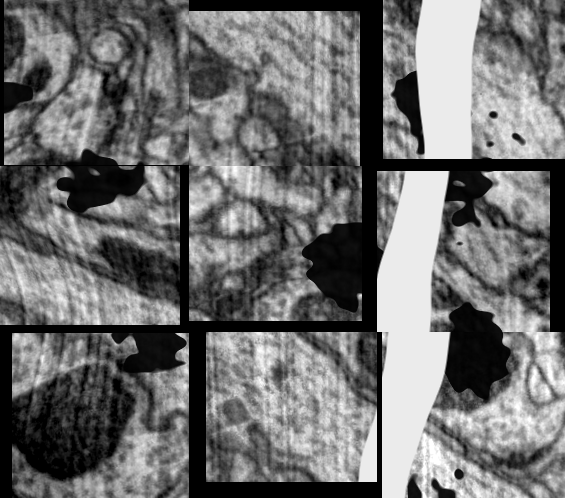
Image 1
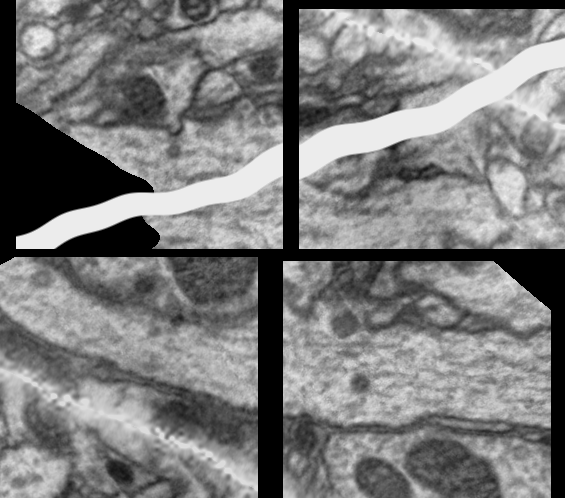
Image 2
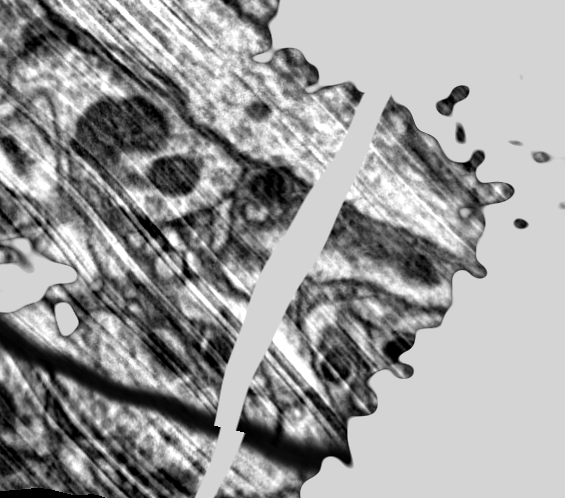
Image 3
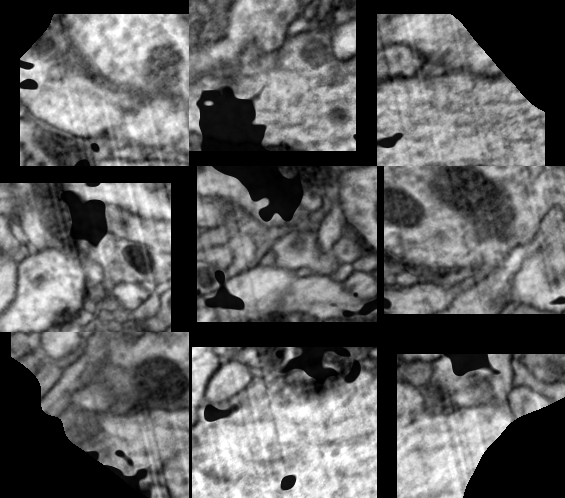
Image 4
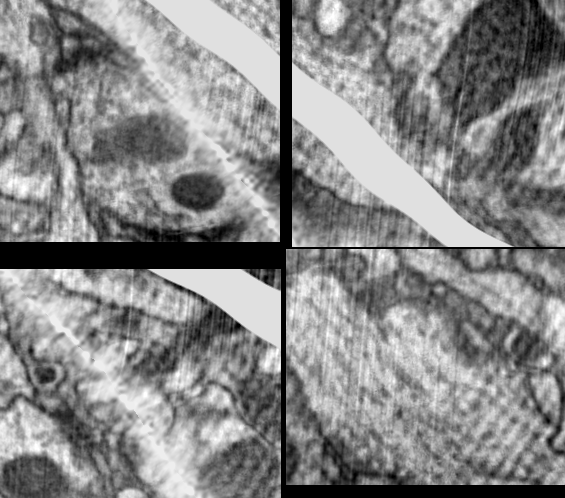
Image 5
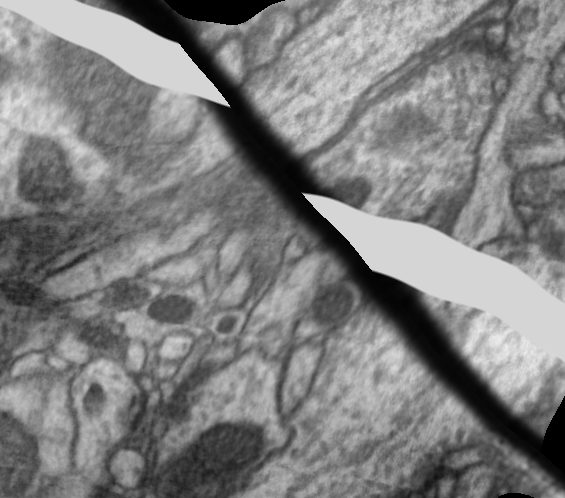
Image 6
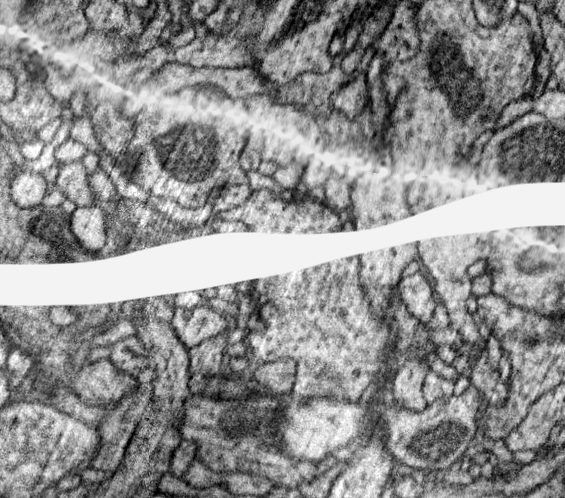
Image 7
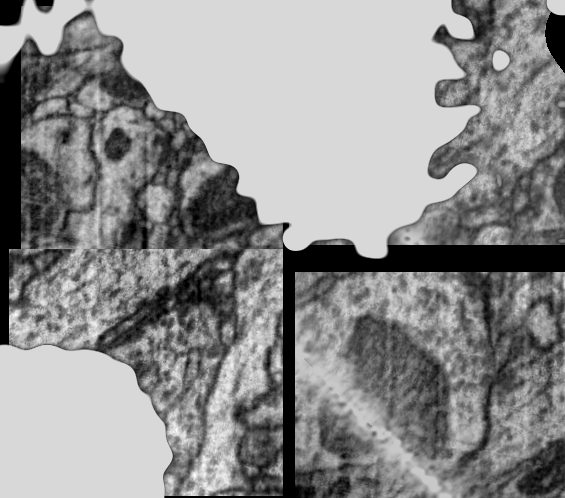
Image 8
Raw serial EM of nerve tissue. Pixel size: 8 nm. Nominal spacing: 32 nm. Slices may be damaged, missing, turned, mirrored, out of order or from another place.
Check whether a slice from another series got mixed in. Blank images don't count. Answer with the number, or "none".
7

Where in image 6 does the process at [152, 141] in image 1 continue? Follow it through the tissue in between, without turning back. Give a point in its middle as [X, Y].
[175, 348]

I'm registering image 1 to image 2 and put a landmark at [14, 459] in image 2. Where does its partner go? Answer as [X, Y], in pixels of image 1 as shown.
[47, 126]

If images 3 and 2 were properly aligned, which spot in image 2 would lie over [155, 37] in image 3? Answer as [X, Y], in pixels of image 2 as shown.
[483, 394]

